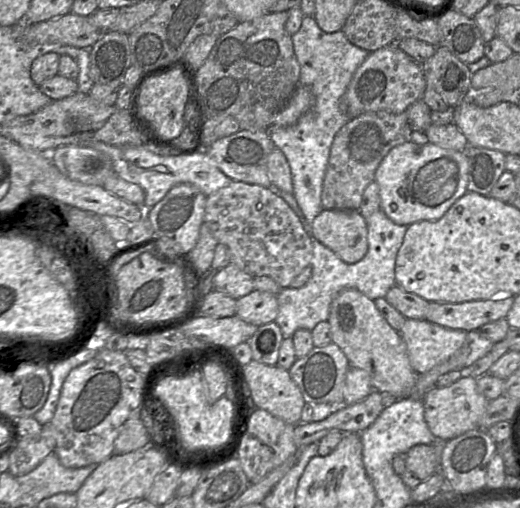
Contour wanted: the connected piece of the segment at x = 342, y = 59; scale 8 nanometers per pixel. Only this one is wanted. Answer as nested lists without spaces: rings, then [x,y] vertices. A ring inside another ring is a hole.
[[[305,16],[300,29],[292,35],[295,56],[300,65],[299,85],[307,87],[314,96],[312,108],[298,121],[287,127],[270,127],[269,136],[276,148],[282,151],[291,169],[293,196],[303,216],[303,226],[311,235],[314,218],[323,211],[321,192],[328,166],[330,149],[337,132],[351,119],[344,111],[344,96],[359,66],[370,52],[349,42],[341,31],[325,33],[315,19]]]

